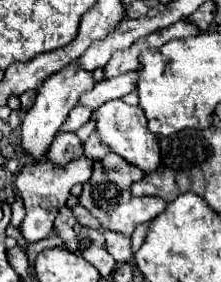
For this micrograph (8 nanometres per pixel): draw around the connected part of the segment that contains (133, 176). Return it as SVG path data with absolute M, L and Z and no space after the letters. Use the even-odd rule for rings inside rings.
M109 152L103 160L99 160L93 168L93 178L85 184L81 194L81 204L101 222L105 230L115 230L121 234L131 236L137 224L149 222L165 210L165 202L161 198L133 198L131 184L145 178L145 172L133 168L127 160L121 160L115 152Z

